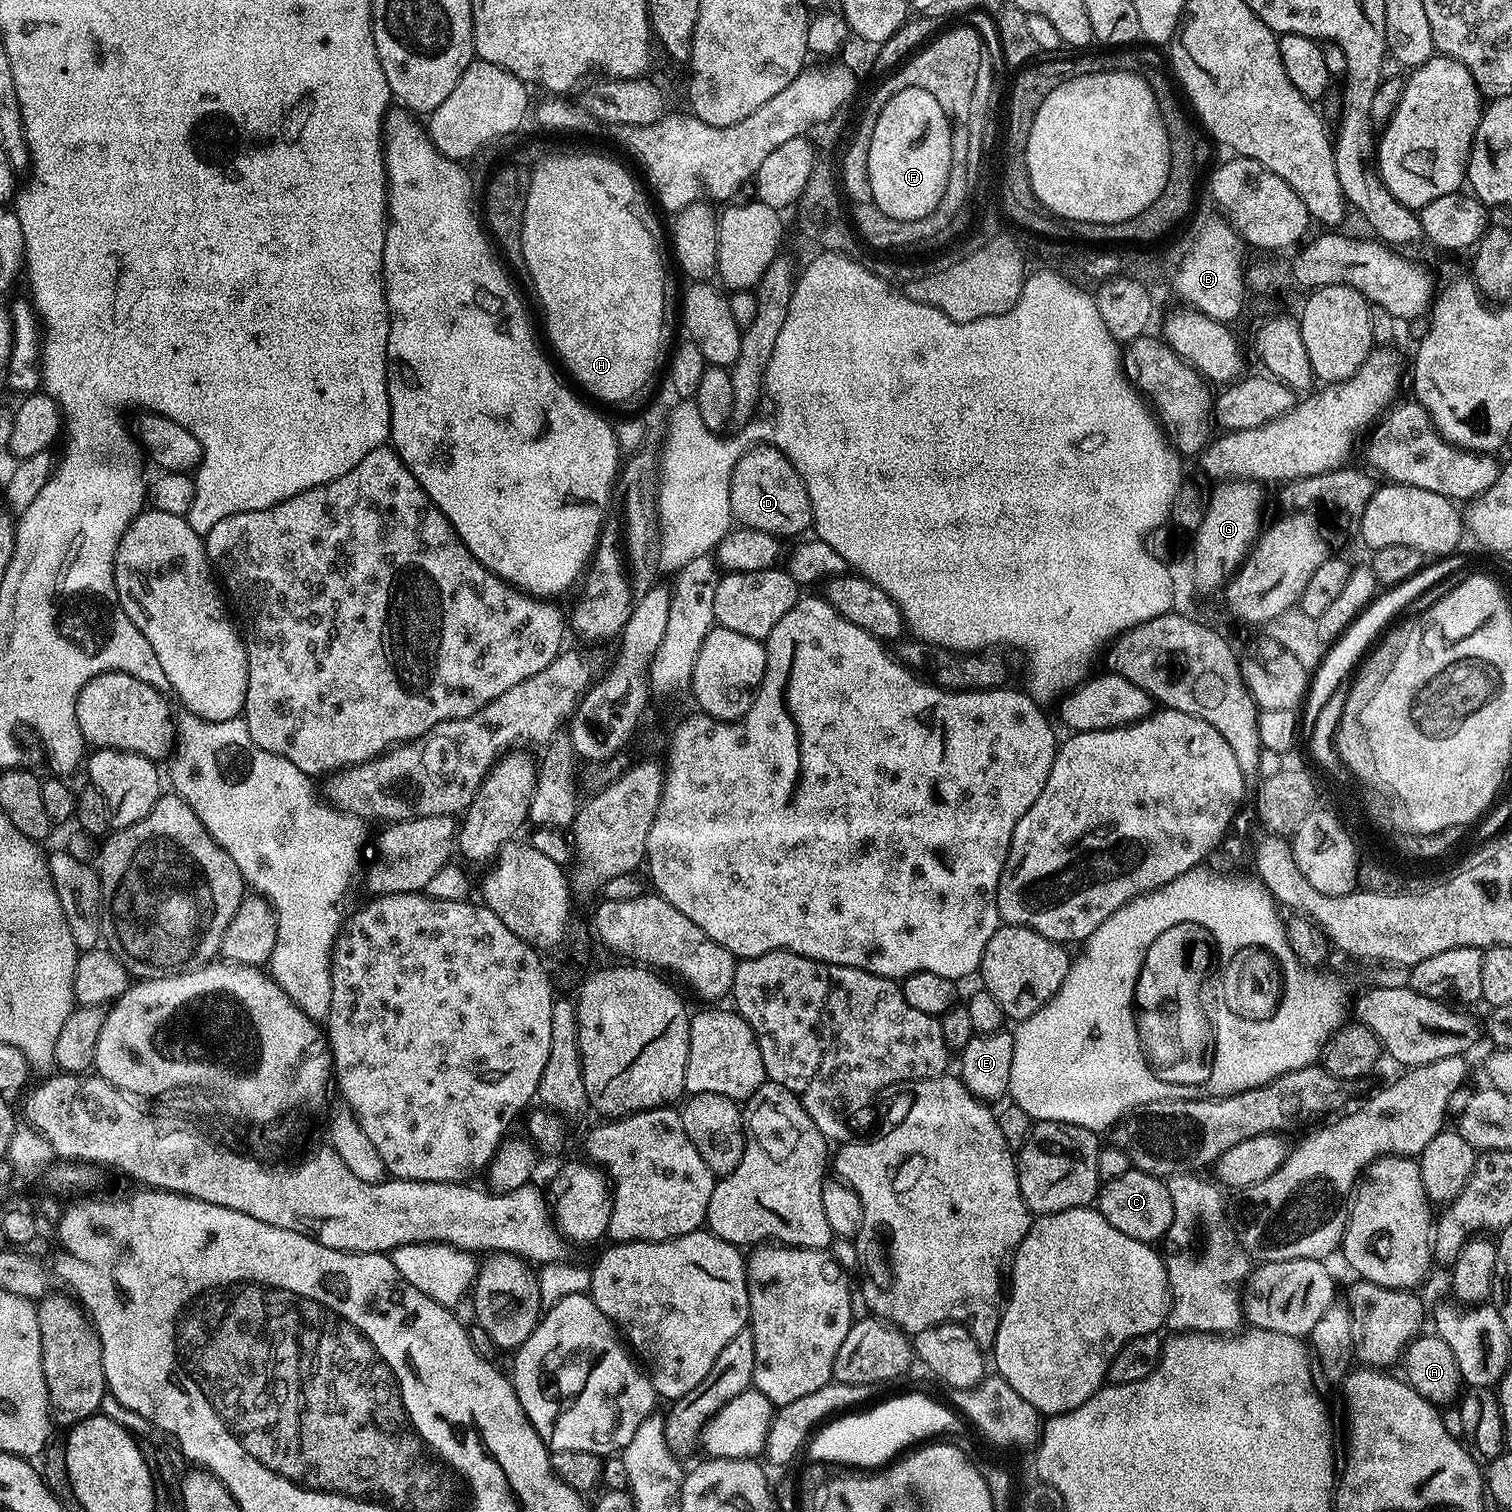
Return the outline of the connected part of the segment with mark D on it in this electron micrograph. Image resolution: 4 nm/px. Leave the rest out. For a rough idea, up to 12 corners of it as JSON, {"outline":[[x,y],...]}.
{"outline":[[771,442],[730,478],[737,525],[777,538],[813,527],[810,494]]}

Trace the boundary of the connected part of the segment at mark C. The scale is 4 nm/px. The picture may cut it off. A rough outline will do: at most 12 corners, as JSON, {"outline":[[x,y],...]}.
{"outline":[[1129,1167],[1103,1181],[1098,1211],[1126,1238],[1155,1245],[1174,1202],[1161,1177]]}

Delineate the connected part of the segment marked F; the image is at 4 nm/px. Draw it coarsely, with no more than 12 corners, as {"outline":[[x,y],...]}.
{"outline":[[934,94],[882,106],[871,201],[894,219],[938,206],[952,124]]}

